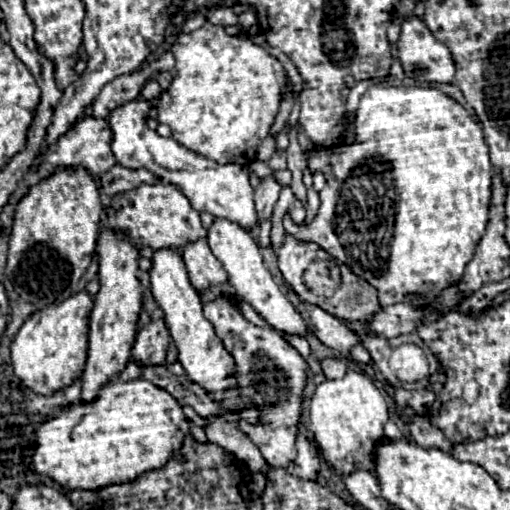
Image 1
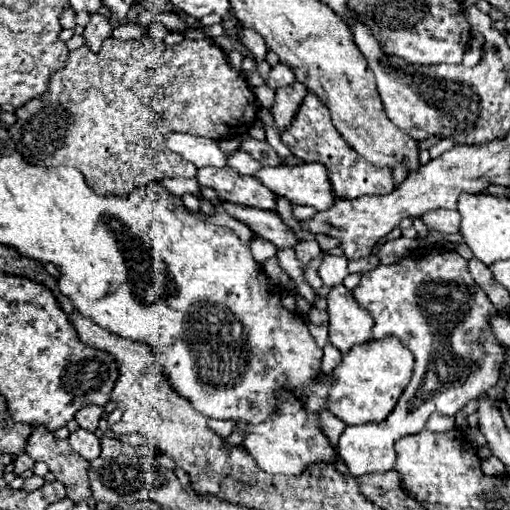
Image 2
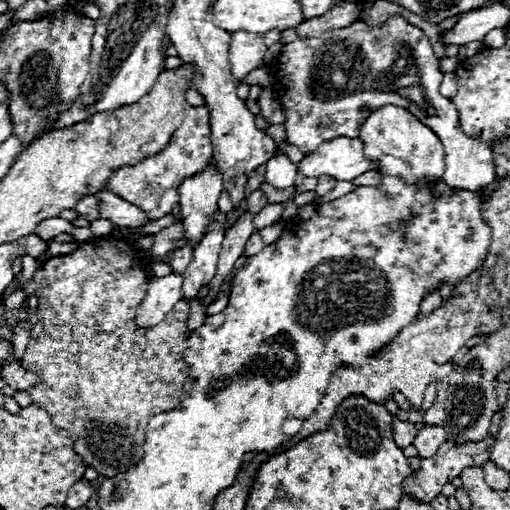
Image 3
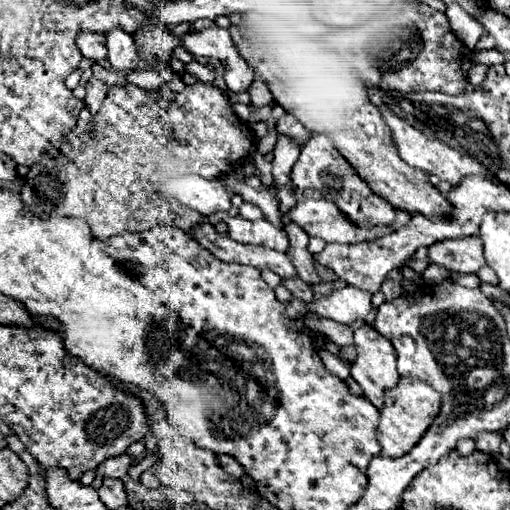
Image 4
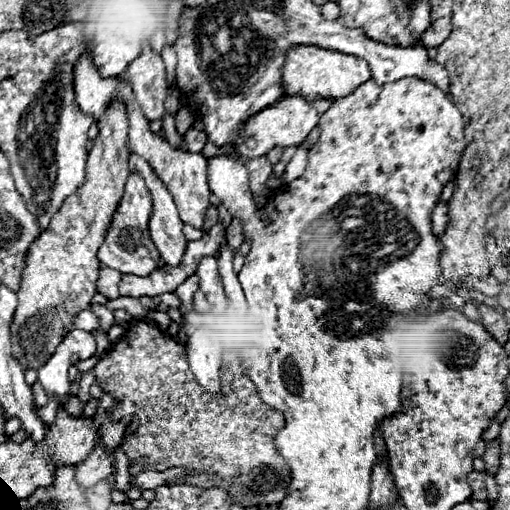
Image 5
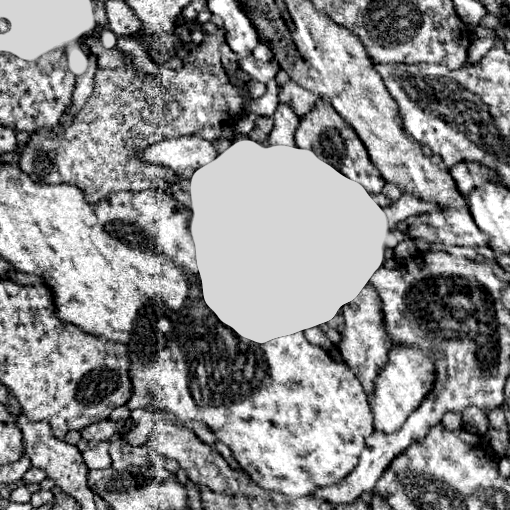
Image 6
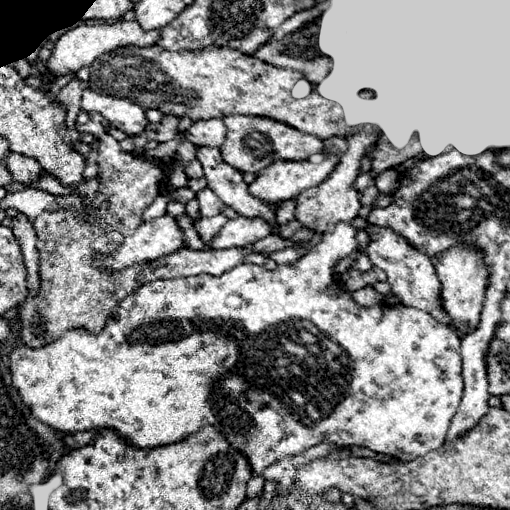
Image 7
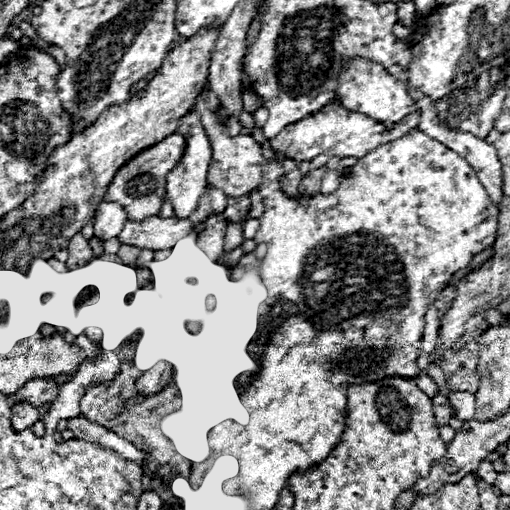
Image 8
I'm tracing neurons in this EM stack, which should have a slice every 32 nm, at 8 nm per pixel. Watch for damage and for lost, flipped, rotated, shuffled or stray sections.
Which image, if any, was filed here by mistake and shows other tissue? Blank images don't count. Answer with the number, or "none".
1

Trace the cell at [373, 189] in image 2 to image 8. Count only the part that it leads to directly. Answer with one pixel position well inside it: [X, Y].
[140, 185]

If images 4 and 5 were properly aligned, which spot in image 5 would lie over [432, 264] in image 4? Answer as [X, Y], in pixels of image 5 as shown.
[164, 107]

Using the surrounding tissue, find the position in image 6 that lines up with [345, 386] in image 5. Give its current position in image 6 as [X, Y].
[97, 275]

